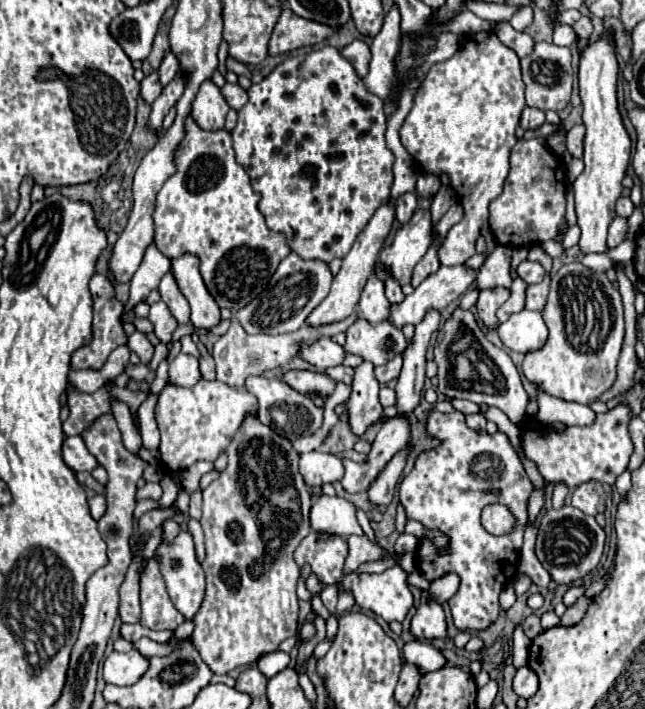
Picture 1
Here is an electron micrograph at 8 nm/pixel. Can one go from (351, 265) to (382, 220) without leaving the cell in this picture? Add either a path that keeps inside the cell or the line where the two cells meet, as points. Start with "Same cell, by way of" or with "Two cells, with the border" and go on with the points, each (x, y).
Same cell, by way of (367, 242)

